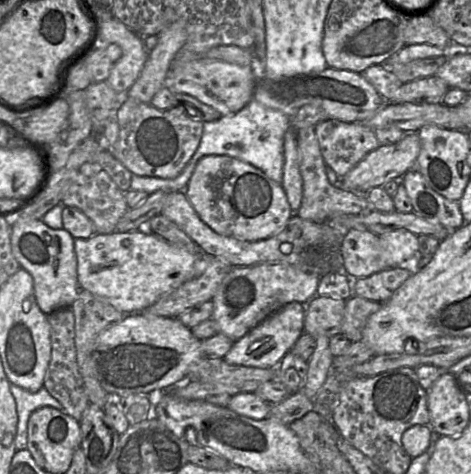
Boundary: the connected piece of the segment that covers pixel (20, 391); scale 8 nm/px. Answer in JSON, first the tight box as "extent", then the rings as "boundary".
{"extent":[10,383,63,450],"boundary":[[[10,383],[10,392],[16,403],[17,411],[17,431],[15,435],[15,449],[23,450],[27,448],[27,426],[30,415],[43,406],[50,406],[63,411],[63,406],[47,391],[45,387],[37,392],[30,392],[15,384]]]}

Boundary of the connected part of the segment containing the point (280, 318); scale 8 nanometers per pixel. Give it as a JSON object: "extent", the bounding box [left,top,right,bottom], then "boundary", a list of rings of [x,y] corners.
{"extent":[222,302,306,369],"boundary":[[[299,302],[286,304],[234,342],[222,359],[229,365],[275,369],[304,333],[305,314],[306,304]]]}

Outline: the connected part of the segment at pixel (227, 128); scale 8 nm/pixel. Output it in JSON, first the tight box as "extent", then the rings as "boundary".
{"extent":[131,99,293,194],"boundary":[[[252,99],[244,108],[235,114],[222,116],[218,120],[204,122],[199,146],[190,161],[173,179],[132,175],[131,189],[145,191],[149,194],[162,190],[165,192],[184,191],[197,162],[207,155],[226,155],[242,160],[264,172],[270,179],[281,183],[283,179],[283,143],[284,135],[293,129],[291,118],[279,110],[265,107]]]}

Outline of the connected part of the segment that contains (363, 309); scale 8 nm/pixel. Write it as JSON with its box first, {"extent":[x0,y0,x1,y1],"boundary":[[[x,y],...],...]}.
{"extent":[341,295,382,342],"boundary":[[[353,295],[346,300],[341,331],[351,342],[362,340],[363,328],[371,314],[376,312],[382,303],[367,300]]]}

